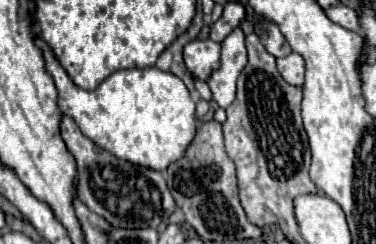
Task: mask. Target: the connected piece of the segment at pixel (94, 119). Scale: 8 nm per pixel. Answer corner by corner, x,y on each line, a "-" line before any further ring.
37,36
35,44
43,50
45,68
51,74
59,92
57,104
61,112
71,116
81,132
85,132
85,136
89,136
97,146
105,148
117,158
153,170
165,170
169,164
185,154
185,148
195,136
197,118
195,102
191,100
189,90
181,78
155,66
143,70
131,68
113,72
95,90
83,90
73,84
45,40

